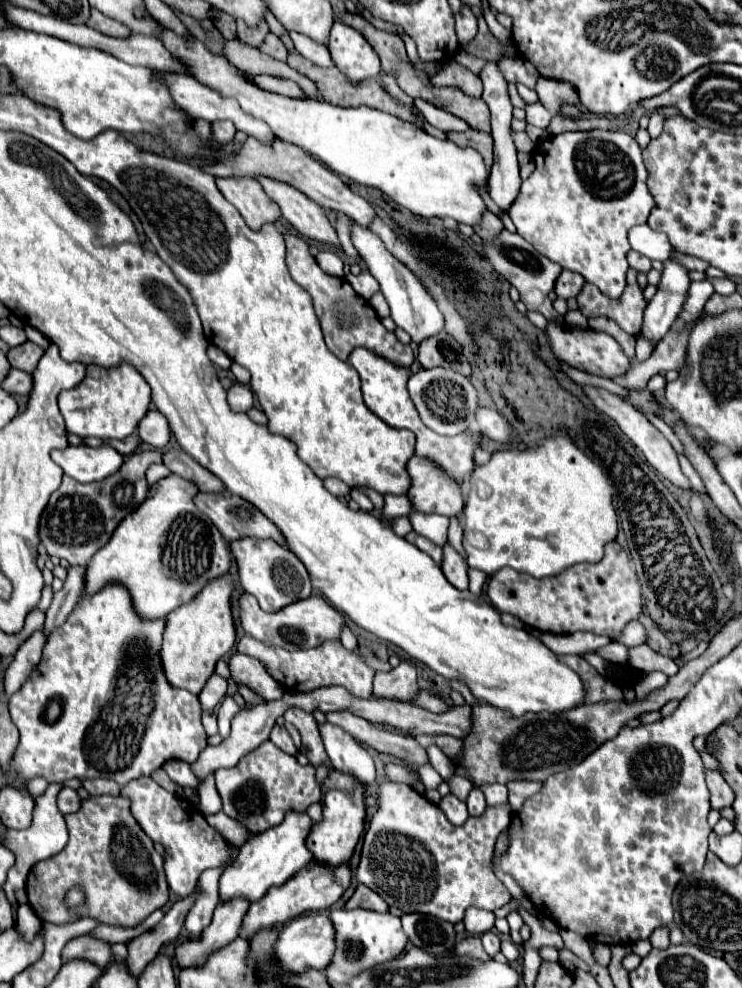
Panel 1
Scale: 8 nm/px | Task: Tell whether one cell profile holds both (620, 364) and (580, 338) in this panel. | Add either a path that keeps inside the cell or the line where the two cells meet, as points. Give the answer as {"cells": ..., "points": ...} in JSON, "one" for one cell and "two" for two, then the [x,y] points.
{"cells":"one","points":[[619,359],[602,363]]}

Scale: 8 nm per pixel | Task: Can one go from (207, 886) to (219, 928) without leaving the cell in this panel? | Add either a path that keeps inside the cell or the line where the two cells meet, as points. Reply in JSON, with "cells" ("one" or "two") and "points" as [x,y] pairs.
{"cells":"two","points":[[188,937],[196,938],[200,936],[200,933],[202,933],[202,931],[208,925],[210,925],[214,911],[216,910],[216,907],[219,904]]}

